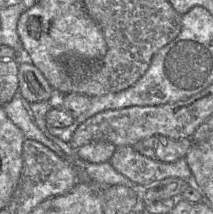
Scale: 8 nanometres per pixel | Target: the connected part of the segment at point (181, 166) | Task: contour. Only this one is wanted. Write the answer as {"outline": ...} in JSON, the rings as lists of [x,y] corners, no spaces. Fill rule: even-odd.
{"outline":[[[116,146],[109,160],[116,171],[139,186],[147,186],[168,177],[181,178],[193,183],[192,172],[185,158],[174,162],[162,162],[146,157],[133,146]]]}

